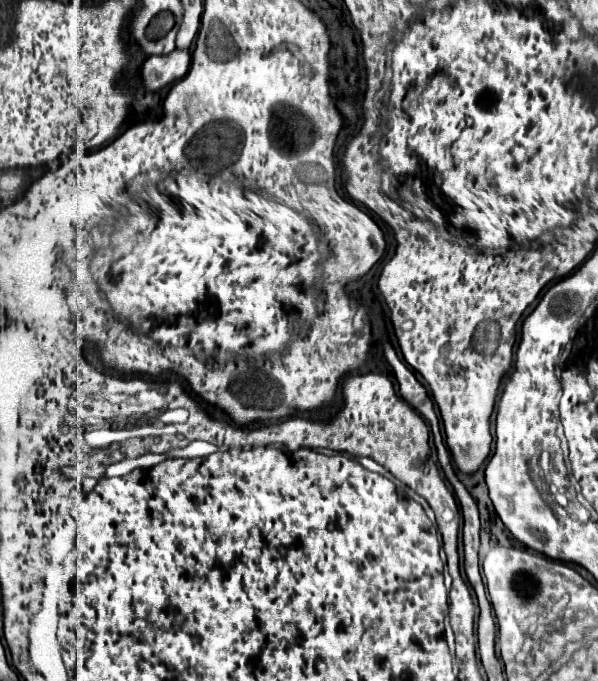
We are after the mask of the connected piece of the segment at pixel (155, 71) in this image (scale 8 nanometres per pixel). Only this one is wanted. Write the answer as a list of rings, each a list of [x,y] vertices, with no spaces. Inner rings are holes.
[[[174,50],[166,56],[150,56],[144,60],[140,78],[148,92],[158,92],[164,86],[178,82],[186,76],[190,66],[188,50]]]

